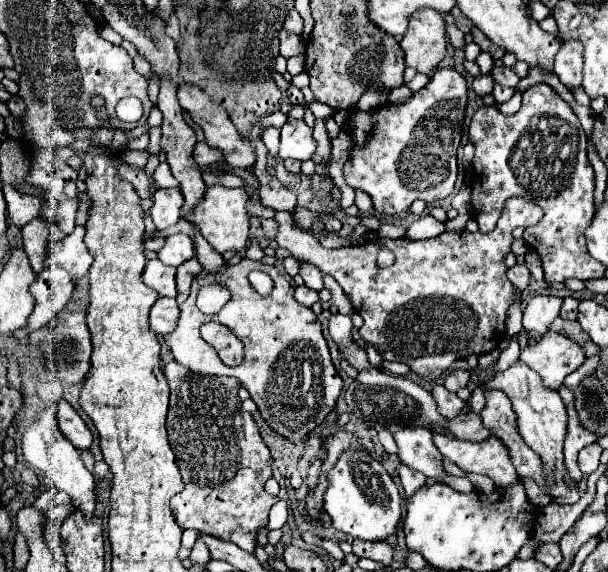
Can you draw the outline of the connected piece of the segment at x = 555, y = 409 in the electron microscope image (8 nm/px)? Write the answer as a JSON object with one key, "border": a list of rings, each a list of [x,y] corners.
{"border":[[[514,362],[508,370],[498,372],[484,388],[498,388],[502,392],[506,392],[506,396],[512,400],[514,412],[518,416],[518,430],[524,436],[524,442],[542,456],[546,474],[554,474],[556,478],[556,488],[552,490],[550,498],[552,502],[558,504],[574,504],[580,500],[578,490],[576,490],[576,482],[570,480],[566,468],[564,468],[564,438],[566,438],[566,424],[568,424],[568,412],[566,406],[560,398],[560,394],[556,390],[550,390],[542,384],[542,378],[528,368],[524,362]]]}

